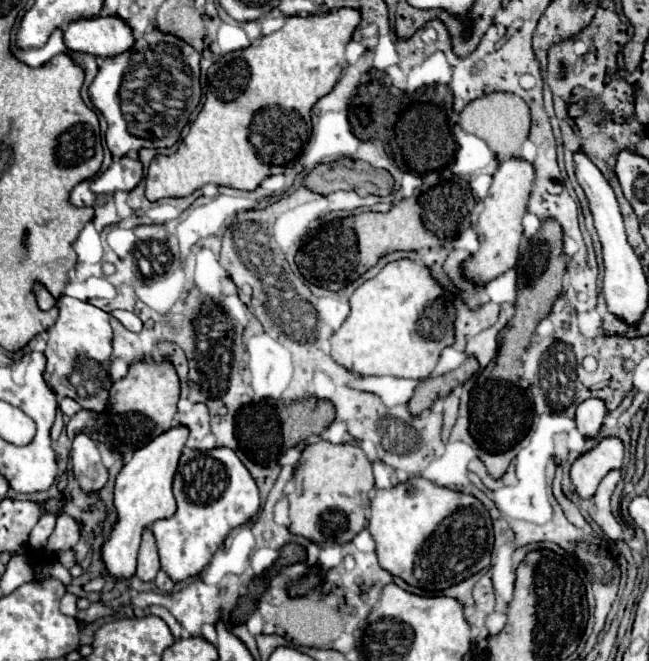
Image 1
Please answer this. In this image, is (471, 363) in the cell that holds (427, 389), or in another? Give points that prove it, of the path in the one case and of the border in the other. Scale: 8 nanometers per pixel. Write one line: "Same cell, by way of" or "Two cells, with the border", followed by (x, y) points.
Same cell, by way of (449, 379)

